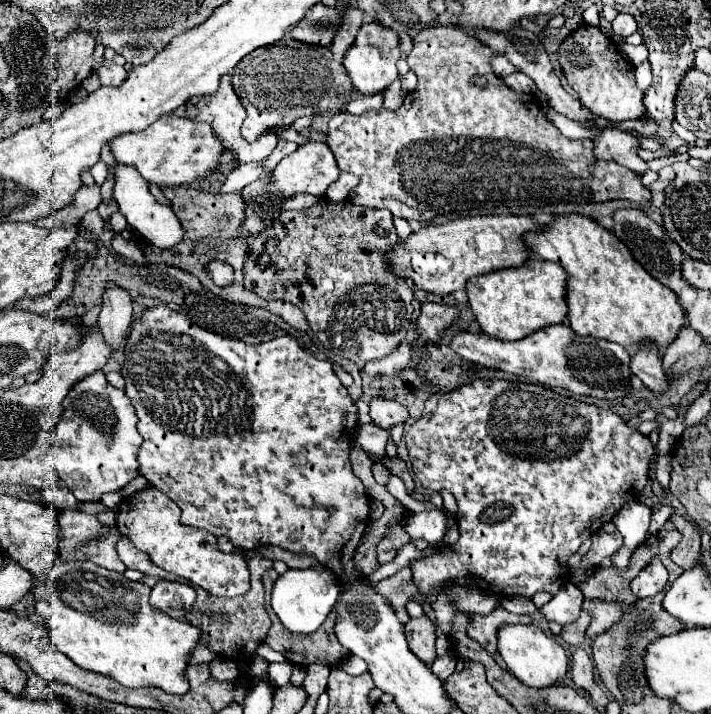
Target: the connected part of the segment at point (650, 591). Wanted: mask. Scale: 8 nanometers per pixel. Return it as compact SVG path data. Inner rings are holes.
M653 558L651 564L647 564L631 582L631 590L637 598L649 598L655 596L665 588L667 582L667 570L659 562L659 558Z

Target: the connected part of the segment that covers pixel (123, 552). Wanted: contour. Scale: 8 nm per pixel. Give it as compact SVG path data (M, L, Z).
M121 536L115 550L117 550L121 562L123 562L127 568L139 570L139 572L143 572L143 574L159 576L159 578L165 578L165 580L175 580L175 576L171 576L169 572L163 572L159 566L155 566L155 564L151 562L151 558L149 558L145 552L139 552L127 538Z

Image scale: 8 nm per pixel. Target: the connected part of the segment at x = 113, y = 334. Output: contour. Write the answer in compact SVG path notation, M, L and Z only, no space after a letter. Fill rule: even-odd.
M107 286L97 324L105 340L113 346L113 352L123 350L129 336L131 320L133 320L133 308L129 292L117 286Z

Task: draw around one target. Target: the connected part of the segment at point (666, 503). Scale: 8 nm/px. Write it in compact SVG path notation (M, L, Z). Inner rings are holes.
M664 498L661 500L661 507L658 511L654 512L651 517L651 522L649 526L649 530L647 532L647 538L654 536L659 532L659 530L663 529L665 522L671 517L674 513L674 509L671 505L671 502L668 498Z

